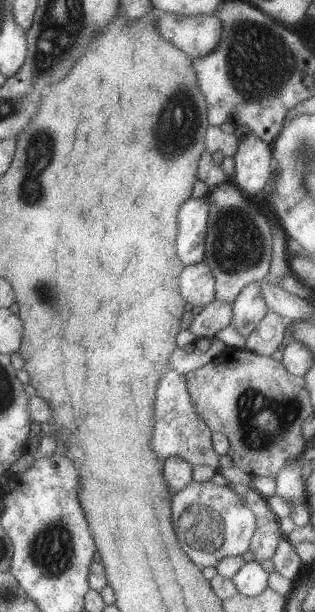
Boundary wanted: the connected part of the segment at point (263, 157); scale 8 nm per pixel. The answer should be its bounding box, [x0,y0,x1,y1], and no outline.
[232,134,272,200]

